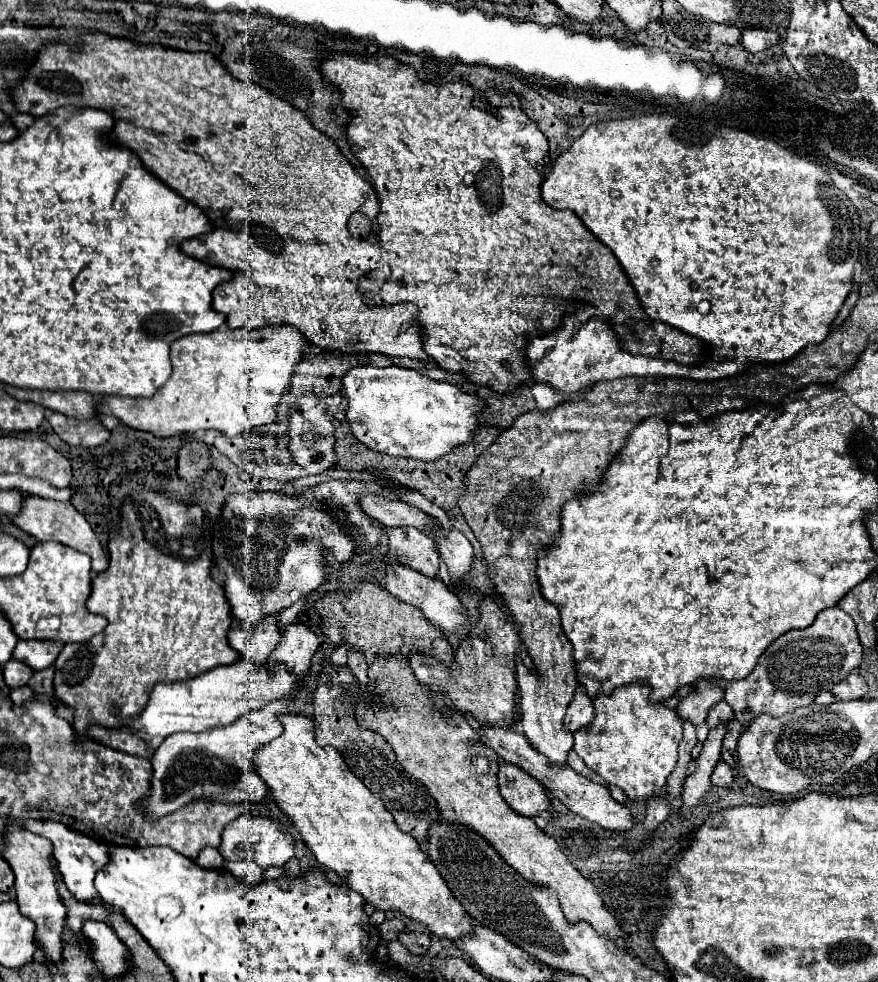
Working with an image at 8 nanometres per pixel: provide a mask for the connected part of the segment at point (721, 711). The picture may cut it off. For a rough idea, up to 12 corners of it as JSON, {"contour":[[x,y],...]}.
{"contour":[[725,700],[717,702],[707,714],[707,726],[715,728],[733,718]]}

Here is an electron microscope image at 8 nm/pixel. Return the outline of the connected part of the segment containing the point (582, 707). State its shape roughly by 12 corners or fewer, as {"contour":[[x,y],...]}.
{"contour":[[585,688],[575,690],[563,726],[569,732],[585,728],[595,716]]}

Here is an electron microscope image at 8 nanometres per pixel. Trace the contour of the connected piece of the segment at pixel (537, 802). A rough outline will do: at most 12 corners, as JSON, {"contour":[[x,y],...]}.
{"contour":[[501,762],[501,796],[531,818],[551,806],[545,788]]}

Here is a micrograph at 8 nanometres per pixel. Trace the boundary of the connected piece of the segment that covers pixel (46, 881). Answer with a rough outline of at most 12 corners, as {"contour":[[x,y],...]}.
{"contour":[[5,824],[1,856],[47,964],[61,958],[67,910],[53,844]]}

